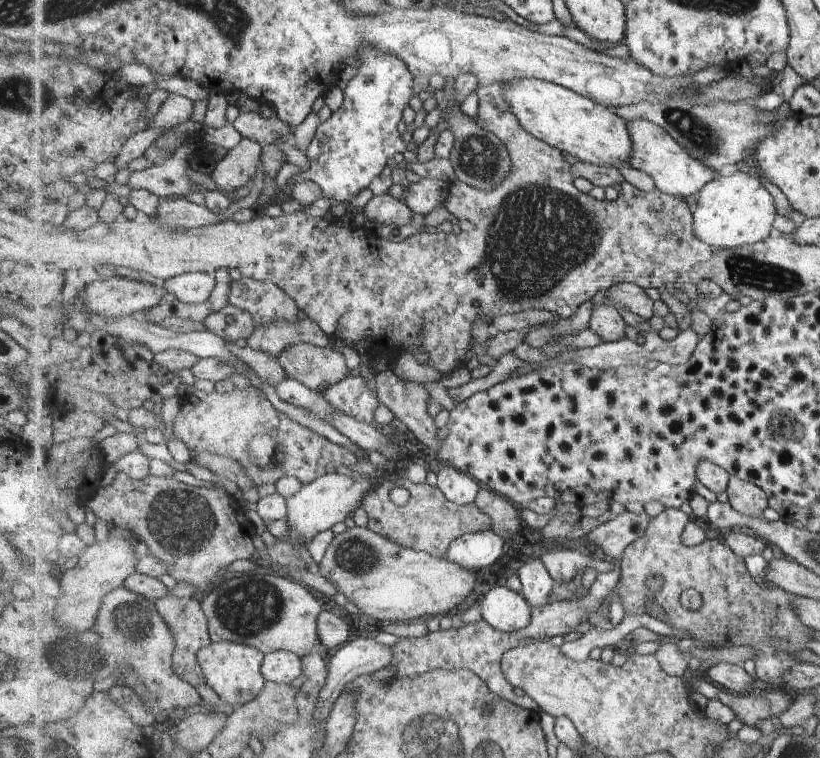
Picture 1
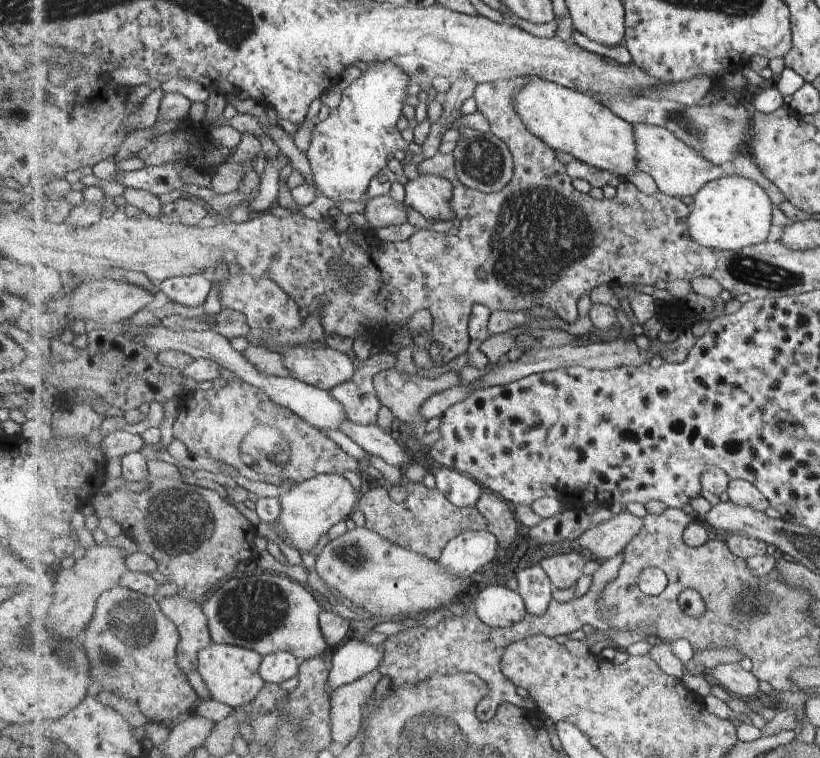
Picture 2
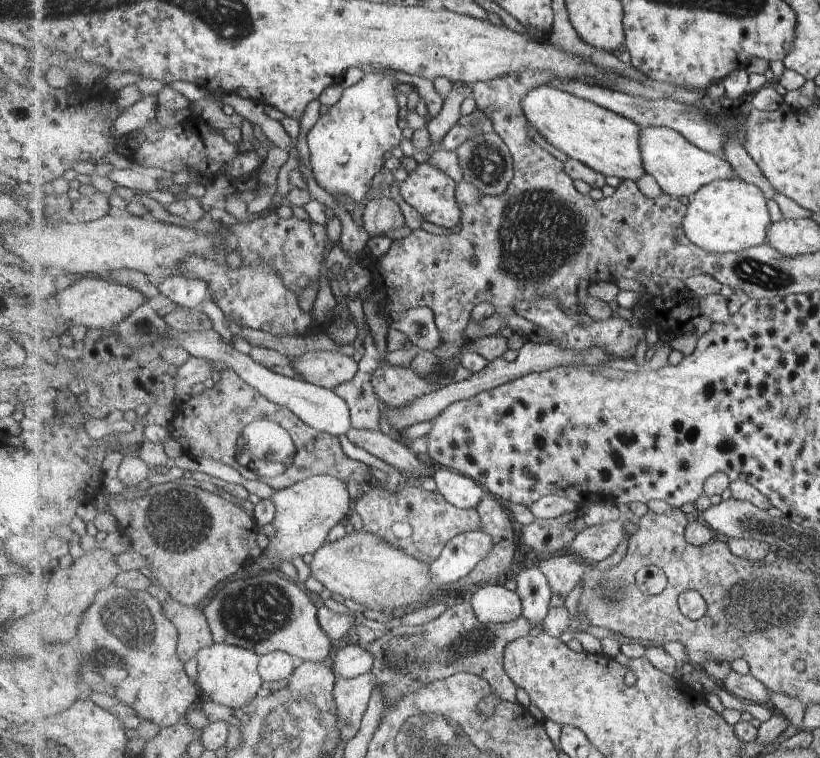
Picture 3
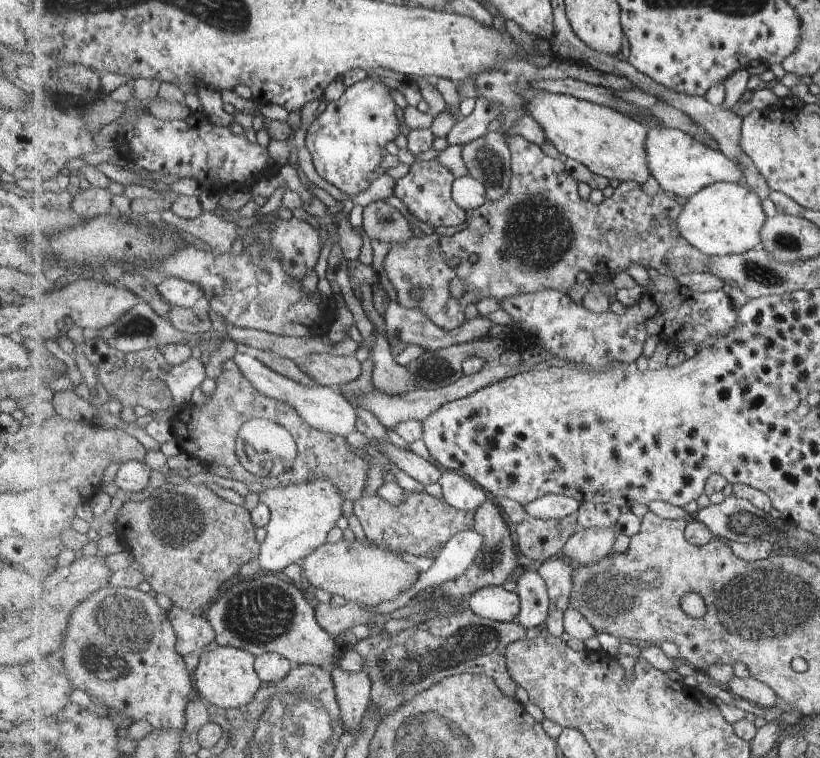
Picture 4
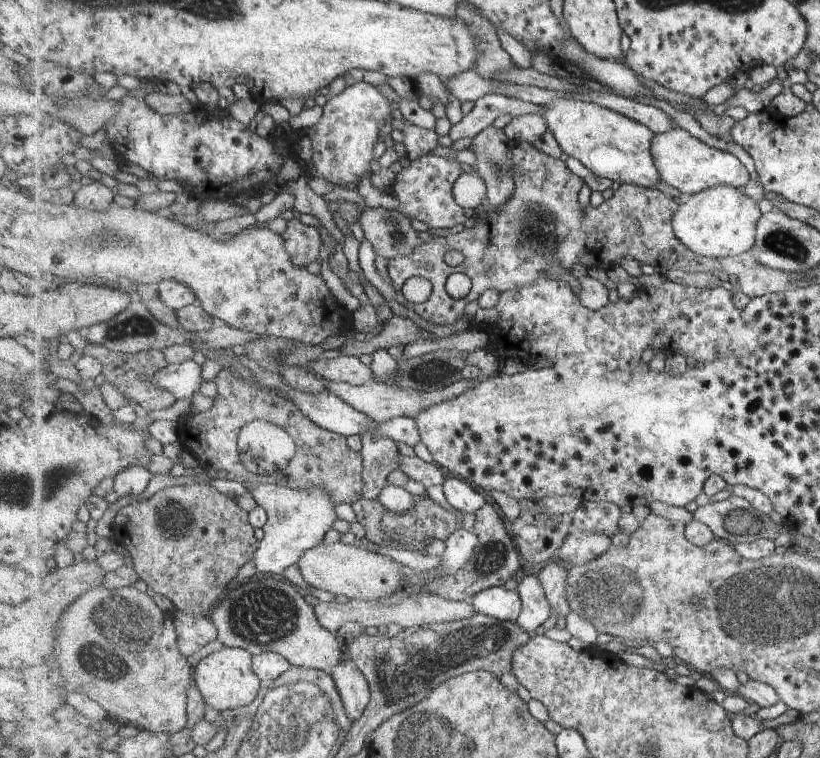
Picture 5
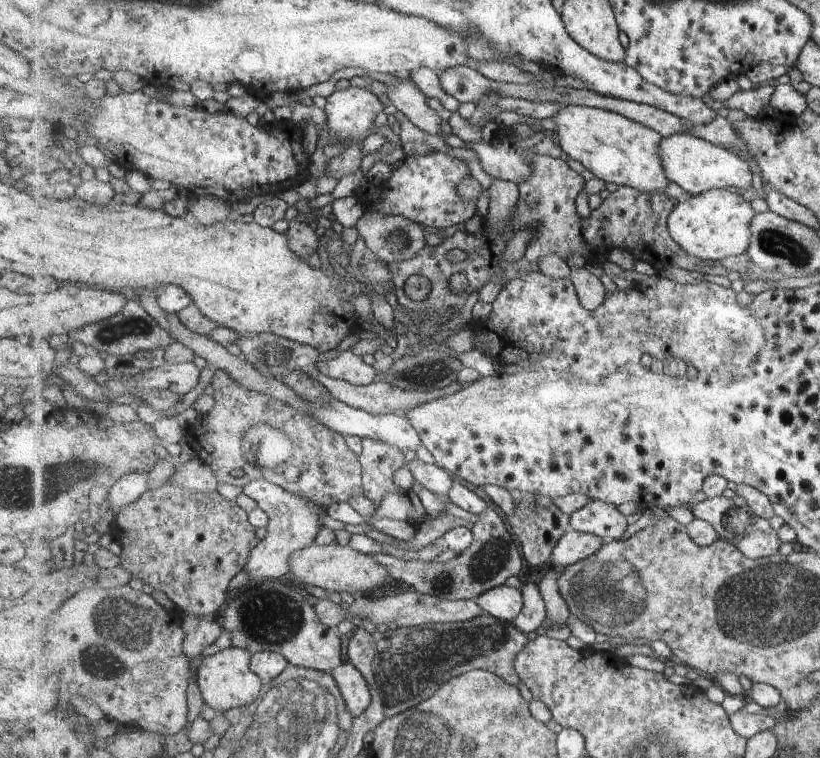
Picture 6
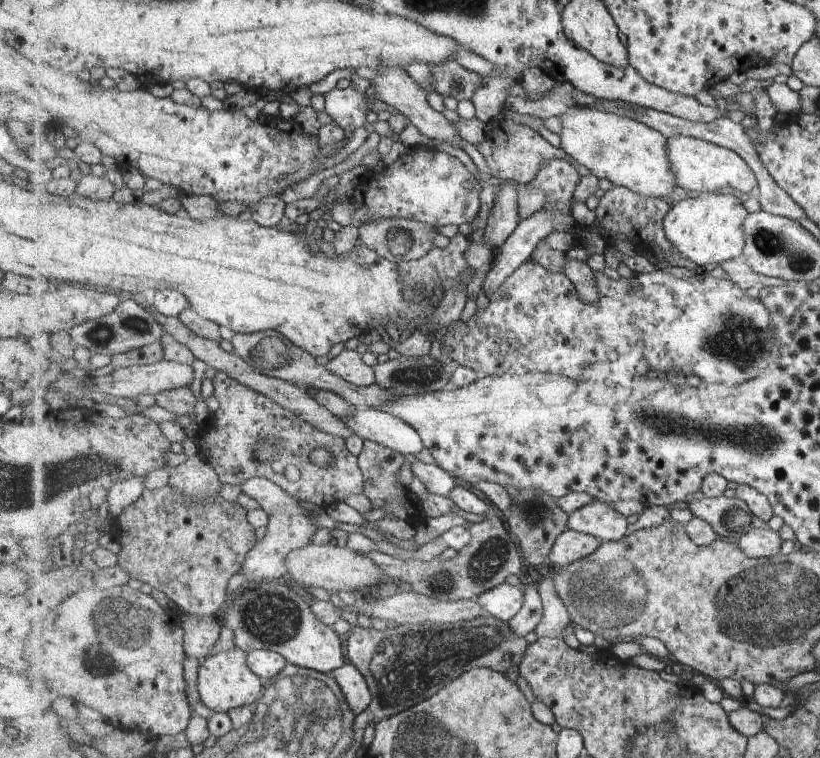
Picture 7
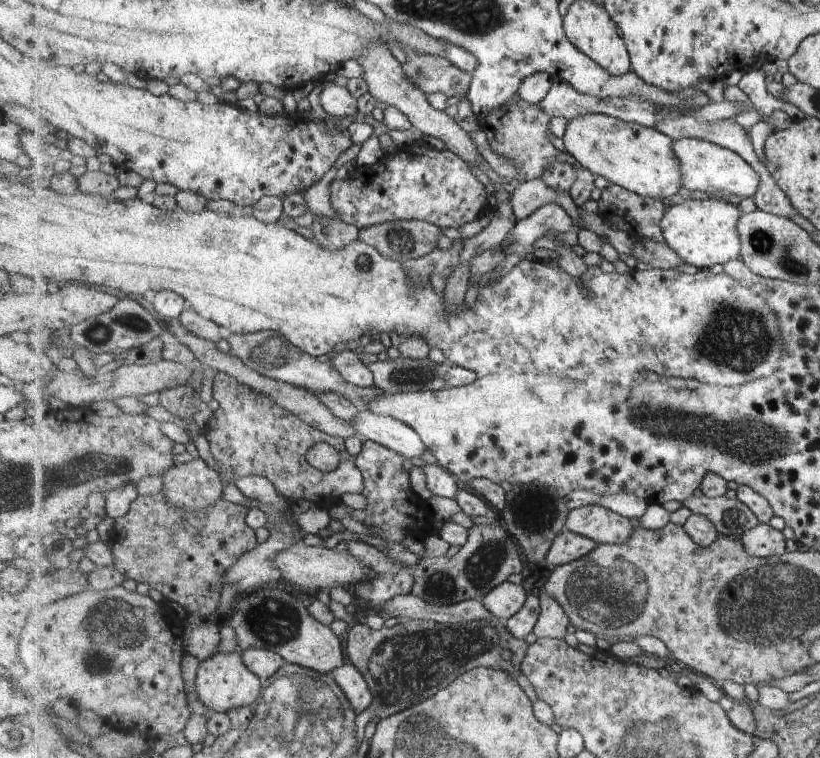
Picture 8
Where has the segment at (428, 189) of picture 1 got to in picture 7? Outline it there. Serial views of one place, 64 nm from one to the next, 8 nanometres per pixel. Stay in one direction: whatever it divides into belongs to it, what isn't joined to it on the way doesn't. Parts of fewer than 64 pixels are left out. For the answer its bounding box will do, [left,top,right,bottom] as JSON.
[334,147,481,228]

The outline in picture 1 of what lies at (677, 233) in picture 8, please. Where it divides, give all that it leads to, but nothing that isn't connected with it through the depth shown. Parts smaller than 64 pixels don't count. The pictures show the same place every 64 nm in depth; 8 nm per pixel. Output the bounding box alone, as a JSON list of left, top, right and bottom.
[694,171,777,249]

